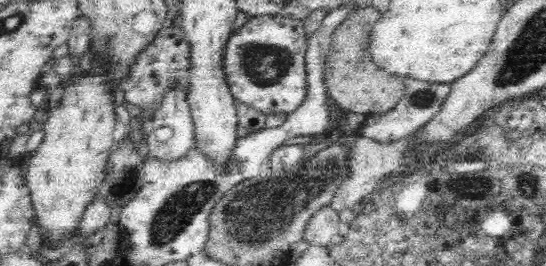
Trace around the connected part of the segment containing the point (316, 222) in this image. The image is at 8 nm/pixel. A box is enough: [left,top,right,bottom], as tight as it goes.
[304,203,339,247]

